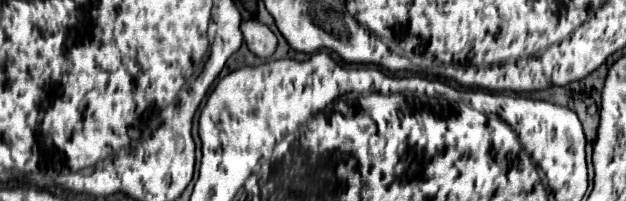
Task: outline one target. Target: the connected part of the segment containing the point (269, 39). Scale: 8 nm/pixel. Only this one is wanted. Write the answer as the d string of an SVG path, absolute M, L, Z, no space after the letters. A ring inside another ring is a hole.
M256 20L242 22L242 34L244 34L244 42L248 44L250 52L256 54L258 58L270 58L276 52L278 40L274 32L262 22L256 22Z

